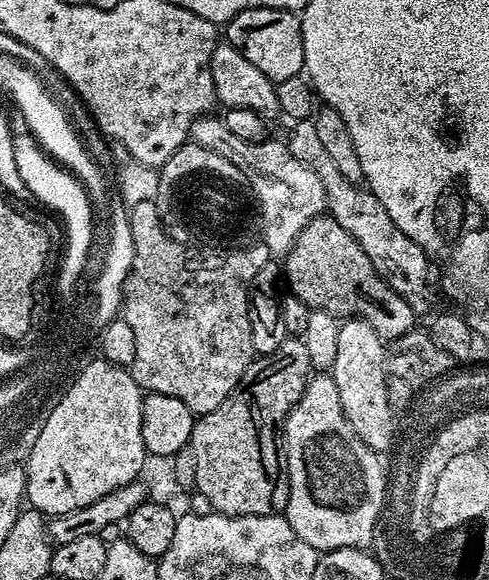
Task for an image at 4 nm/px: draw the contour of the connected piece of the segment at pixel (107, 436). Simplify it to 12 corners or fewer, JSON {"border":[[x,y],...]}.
{"border":[[95,359],[26,458],[26,501],[74,511],[141,476],[144,397]]}

